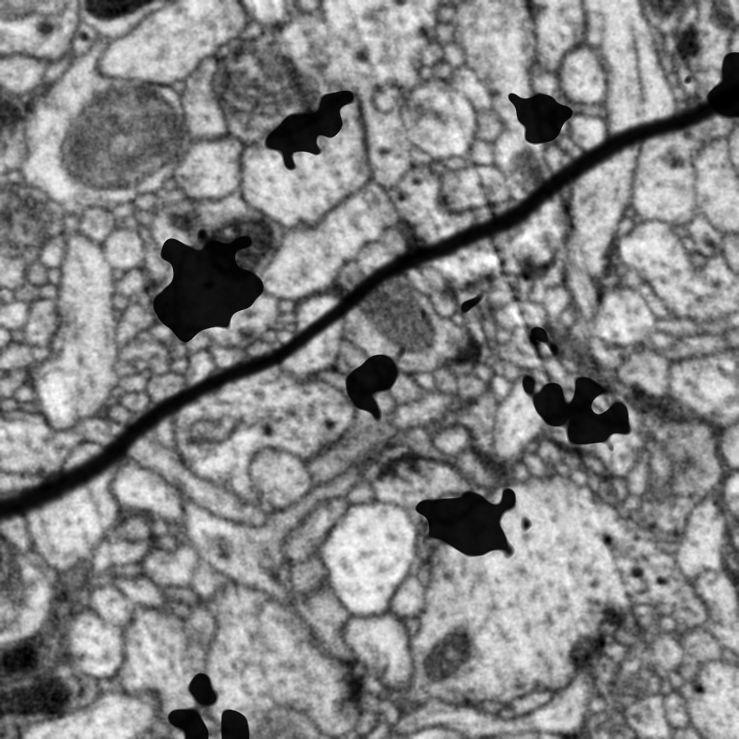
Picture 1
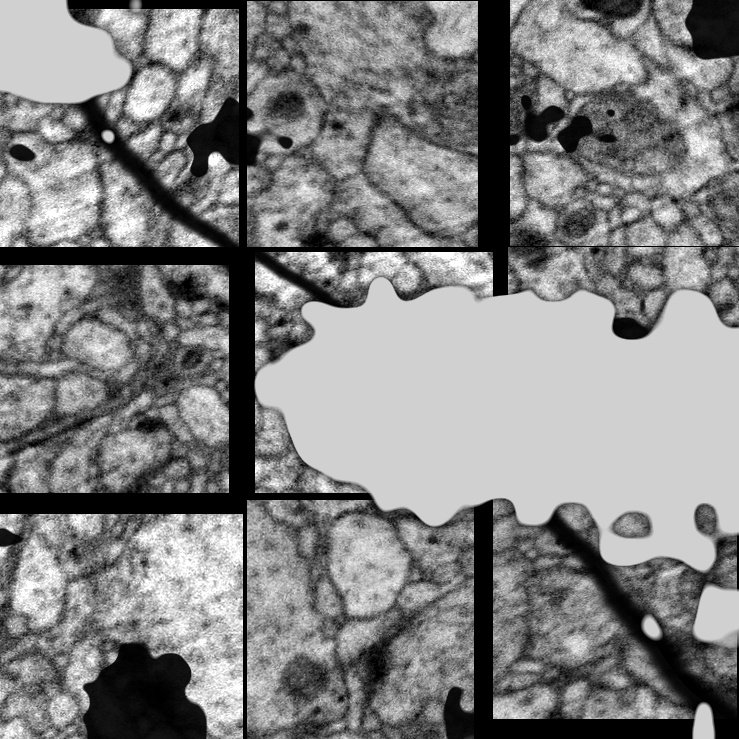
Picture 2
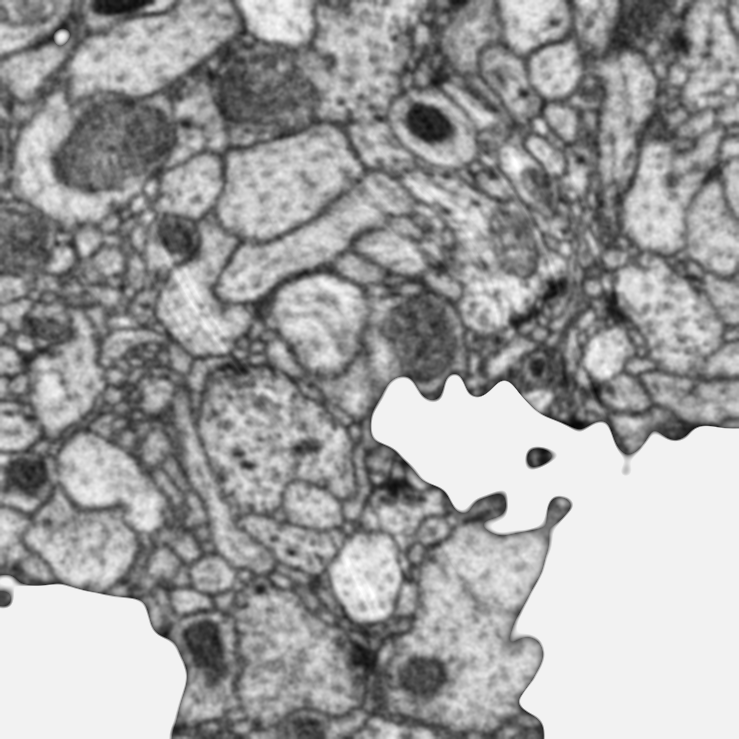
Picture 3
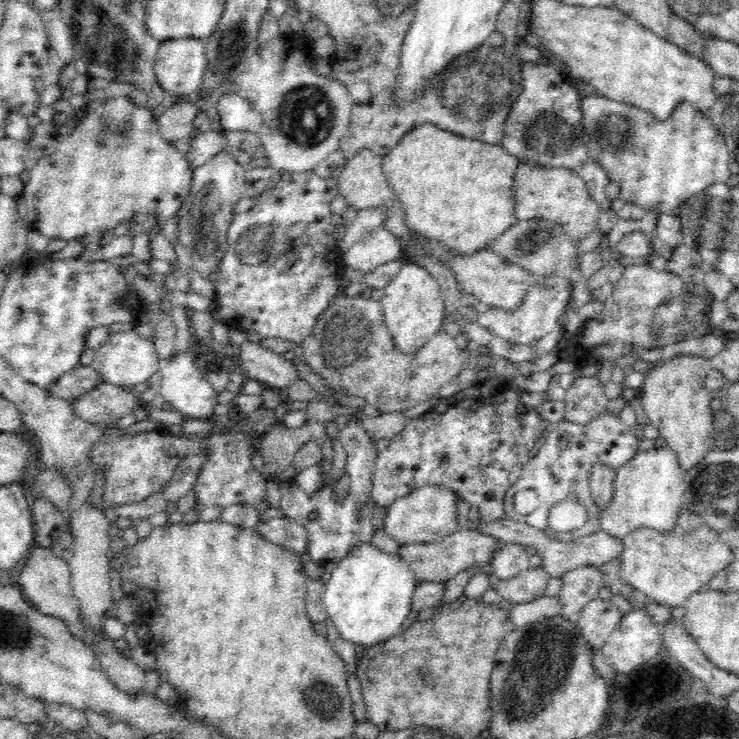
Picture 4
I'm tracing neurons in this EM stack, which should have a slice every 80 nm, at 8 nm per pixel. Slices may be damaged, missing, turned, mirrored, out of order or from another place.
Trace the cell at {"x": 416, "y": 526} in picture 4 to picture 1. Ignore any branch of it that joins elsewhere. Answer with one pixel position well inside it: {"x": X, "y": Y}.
{"x": 284, "y": 479}

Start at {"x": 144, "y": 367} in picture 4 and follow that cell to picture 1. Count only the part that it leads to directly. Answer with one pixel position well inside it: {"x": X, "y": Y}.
{"x": 622, "y": 316}

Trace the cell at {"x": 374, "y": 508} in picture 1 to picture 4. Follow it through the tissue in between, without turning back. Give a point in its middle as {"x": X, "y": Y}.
{"x": 369, "y": 594}

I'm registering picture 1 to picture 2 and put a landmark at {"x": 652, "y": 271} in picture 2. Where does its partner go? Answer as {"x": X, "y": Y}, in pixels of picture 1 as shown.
{"x": 118, "y": 287}

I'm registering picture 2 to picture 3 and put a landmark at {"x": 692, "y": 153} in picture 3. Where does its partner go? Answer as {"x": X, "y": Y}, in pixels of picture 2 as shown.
{"x": 42, "y": 156}

